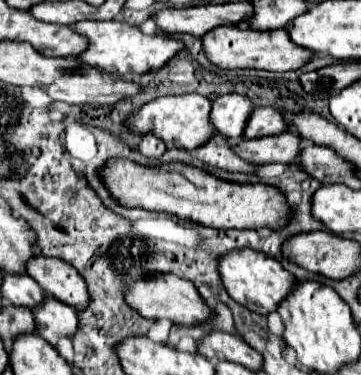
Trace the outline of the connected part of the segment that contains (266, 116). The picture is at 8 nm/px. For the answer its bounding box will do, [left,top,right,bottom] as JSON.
[244,108,284,138]

